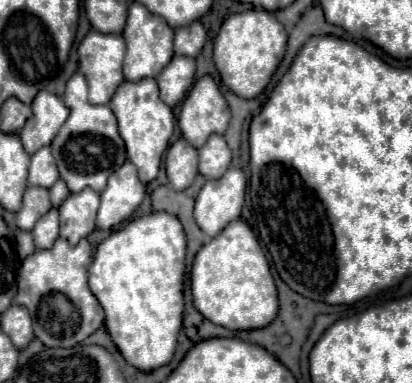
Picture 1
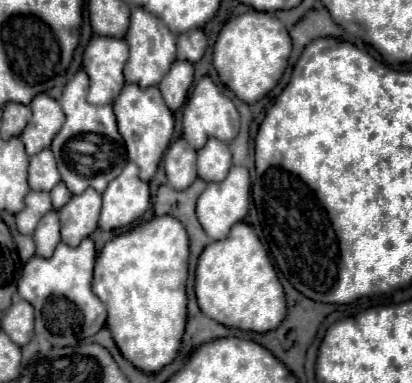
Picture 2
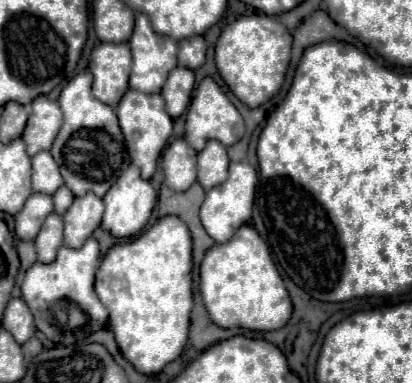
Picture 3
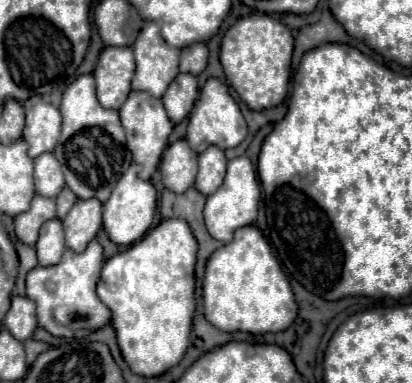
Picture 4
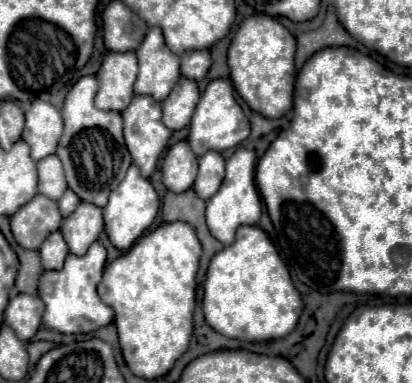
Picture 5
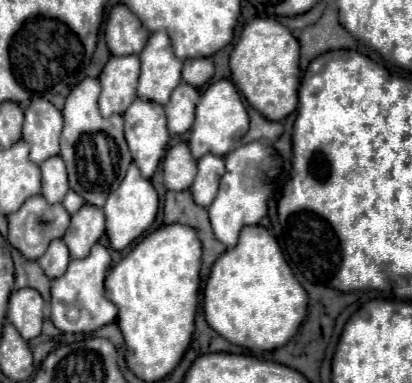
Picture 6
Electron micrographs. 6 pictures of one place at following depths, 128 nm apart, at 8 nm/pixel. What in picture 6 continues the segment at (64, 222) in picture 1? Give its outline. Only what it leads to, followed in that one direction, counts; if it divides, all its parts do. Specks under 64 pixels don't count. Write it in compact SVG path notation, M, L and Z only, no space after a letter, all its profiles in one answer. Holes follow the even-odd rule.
M84 204L70 220L70 226L64 234L72 258L88 256L90 248L104 234L104 212L92 204Z

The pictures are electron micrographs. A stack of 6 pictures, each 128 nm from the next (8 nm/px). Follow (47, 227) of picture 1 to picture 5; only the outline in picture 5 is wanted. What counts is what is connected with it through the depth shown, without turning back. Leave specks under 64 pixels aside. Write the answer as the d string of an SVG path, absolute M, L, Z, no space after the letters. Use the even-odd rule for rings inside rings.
M60 230L50 232L48 238L42 242L40 246L40 258L42 258L42 266L44 270L56 270L62 268L64 264L64 256L68 254L68 246L60 234Z

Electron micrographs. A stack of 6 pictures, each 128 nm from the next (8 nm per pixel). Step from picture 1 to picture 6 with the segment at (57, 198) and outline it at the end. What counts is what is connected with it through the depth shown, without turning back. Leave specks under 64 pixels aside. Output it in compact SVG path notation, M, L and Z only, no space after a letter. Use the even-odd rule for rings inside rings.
M68 192L66 196L64 196L64 200L62 200L62 204L64 204L64 208L70 212L70 214L74 214L82 204L84 204L84 198L82 196L78 196L76 192Z

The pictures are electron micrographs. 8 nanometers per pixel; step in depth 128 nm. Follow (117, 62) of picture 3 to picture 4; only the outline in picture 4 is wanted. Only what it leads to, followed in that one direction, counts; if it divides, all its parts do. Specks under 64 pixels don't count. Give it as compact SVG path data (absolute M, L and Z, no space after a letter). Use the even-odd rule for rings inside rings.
M106 46L96 62L94 78L98 100L104 108L118 110L128 98L134 74L134 56L130 46Z

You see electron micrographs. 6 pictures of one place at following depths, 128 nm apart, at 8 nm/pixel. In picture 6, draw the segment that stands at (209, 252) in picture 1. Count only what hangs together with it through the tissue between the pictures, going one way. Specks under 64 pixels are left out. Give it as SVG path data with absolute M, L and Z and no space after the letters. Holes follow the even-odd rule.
M244 226L234 248L214 262L204 288L206 322L228 342L248 350L276 350L300 328L308 294L286 264L276 238L262 226Z

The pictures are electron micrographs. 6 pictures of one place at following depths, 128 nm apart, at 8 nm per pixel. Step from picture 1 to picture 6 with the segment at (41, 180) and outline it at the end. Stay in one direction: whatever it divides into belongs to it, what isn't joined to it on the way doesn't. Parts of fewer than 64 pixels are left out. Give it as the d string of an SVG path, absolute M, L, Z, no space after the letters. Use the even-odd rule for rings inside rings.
M52 156L44 164L40 164L40 172L42 172L42 196L50 204L62 202L64 194L70 190L64 160L60 156Z

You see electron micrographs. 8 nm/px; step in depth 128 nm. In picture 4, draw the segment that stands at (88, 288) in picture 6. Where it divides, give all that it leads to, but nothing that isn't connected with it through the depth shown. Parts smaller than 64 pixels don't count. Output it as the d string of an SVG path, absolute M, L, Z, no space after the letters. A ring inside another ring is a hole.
M92 240L84 252L72 252L66 248L62 262L42 268L36 266L26 276L26 296L36 302L38 326L48 330L56 338L82 338L110 322L108 308L96 296L96 282L104 264L102 246Z

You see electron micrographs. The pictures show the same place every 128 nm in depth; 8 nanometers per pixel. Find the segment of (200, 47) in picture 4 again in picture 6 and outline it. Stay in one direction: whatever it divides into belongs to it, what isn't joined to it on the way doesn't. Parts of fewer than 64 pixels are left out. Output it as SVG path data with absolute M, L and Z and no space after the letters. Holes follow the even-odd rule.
M188 58L184 60L182 68L182 80L192 86L204 86L214 74L214 62L212 58Z

